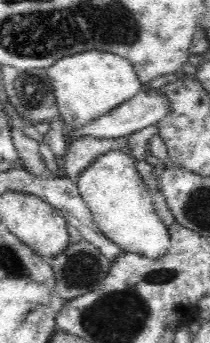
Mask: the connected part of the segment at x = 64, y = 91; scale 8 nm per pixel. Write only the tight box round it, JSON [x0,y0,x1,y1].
[47,50,143,130]

